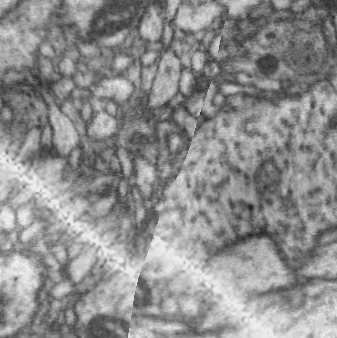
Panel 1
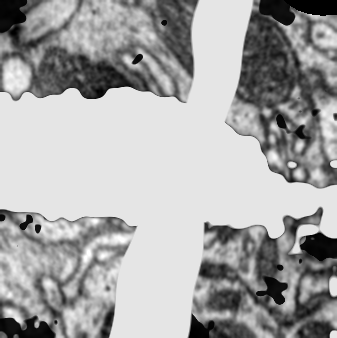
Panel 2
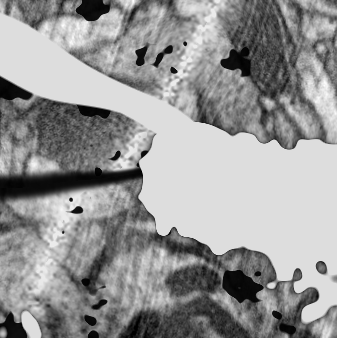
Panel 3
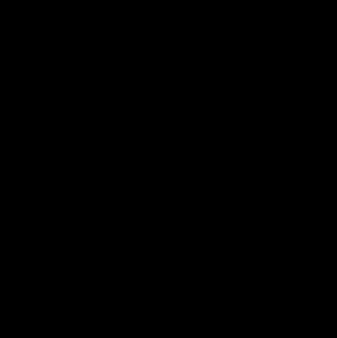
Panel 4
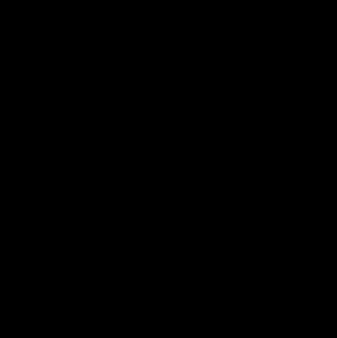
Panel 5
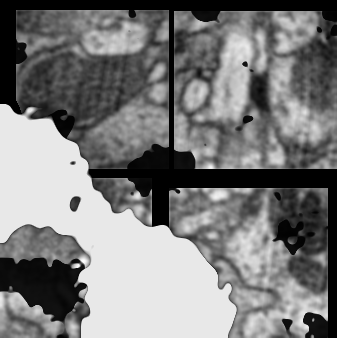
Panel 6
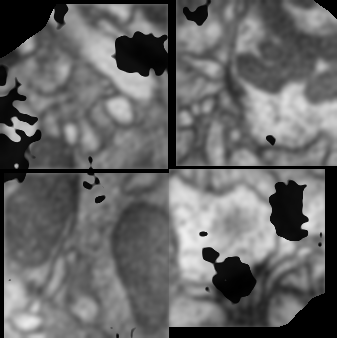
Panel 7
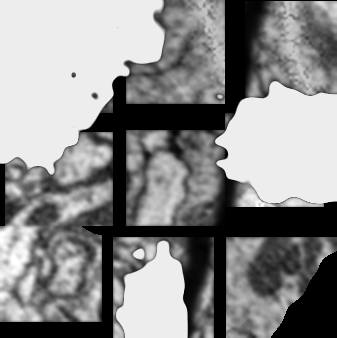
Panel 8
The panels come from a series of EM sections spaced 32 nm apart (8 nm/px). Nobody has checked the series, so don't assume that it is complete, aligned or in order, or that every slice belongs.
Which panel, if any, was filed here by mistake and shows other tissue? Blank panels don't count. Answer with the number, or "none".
1

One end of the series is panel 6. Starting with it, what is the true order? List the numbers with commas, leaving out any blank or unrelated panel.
6, 7, 3, 8, 2

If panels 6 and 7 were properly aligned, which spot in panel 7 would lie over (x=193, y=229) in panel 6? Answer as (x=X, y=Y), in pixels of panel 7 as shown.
(x=220, y=145)

